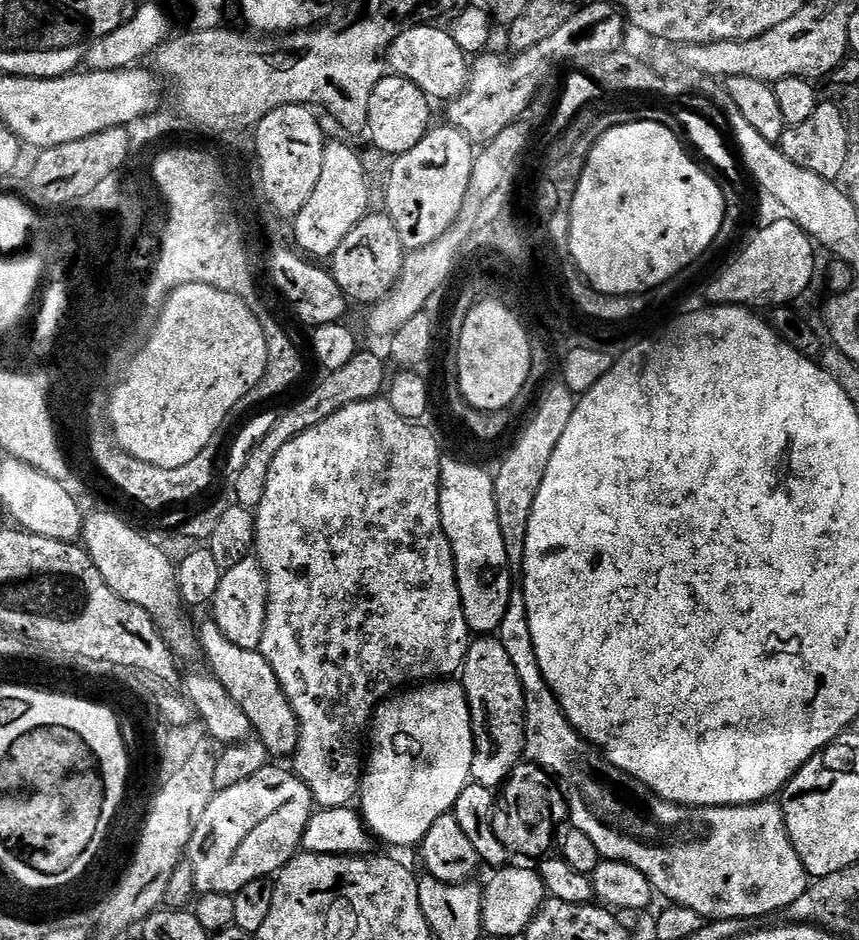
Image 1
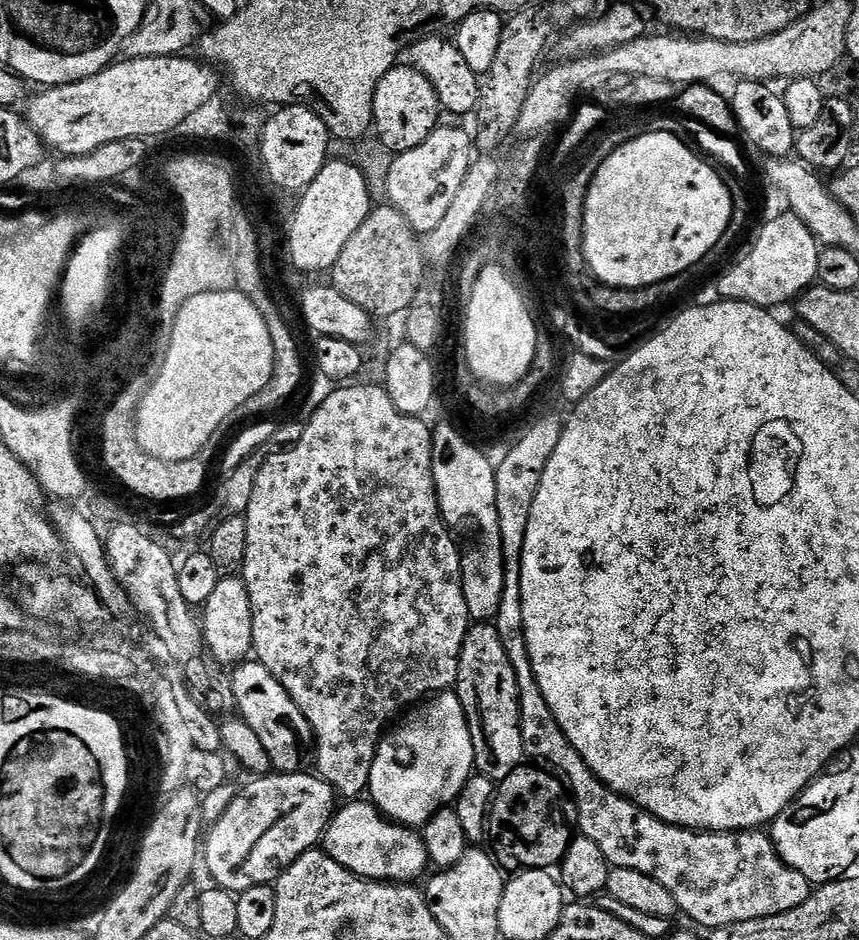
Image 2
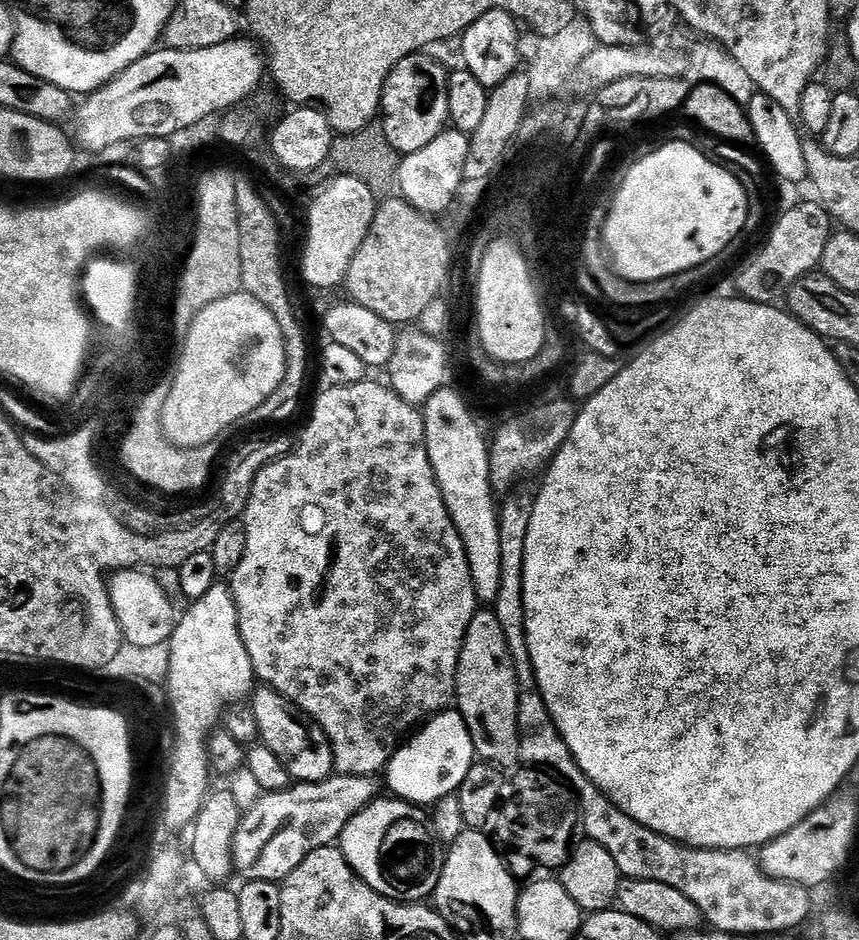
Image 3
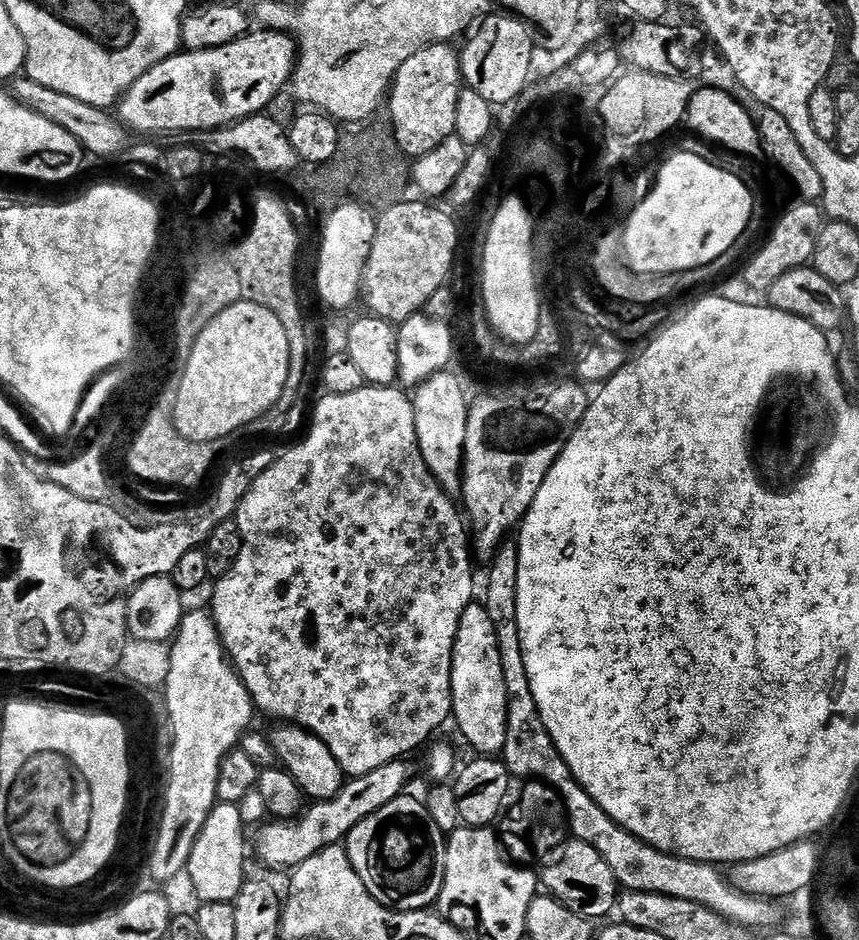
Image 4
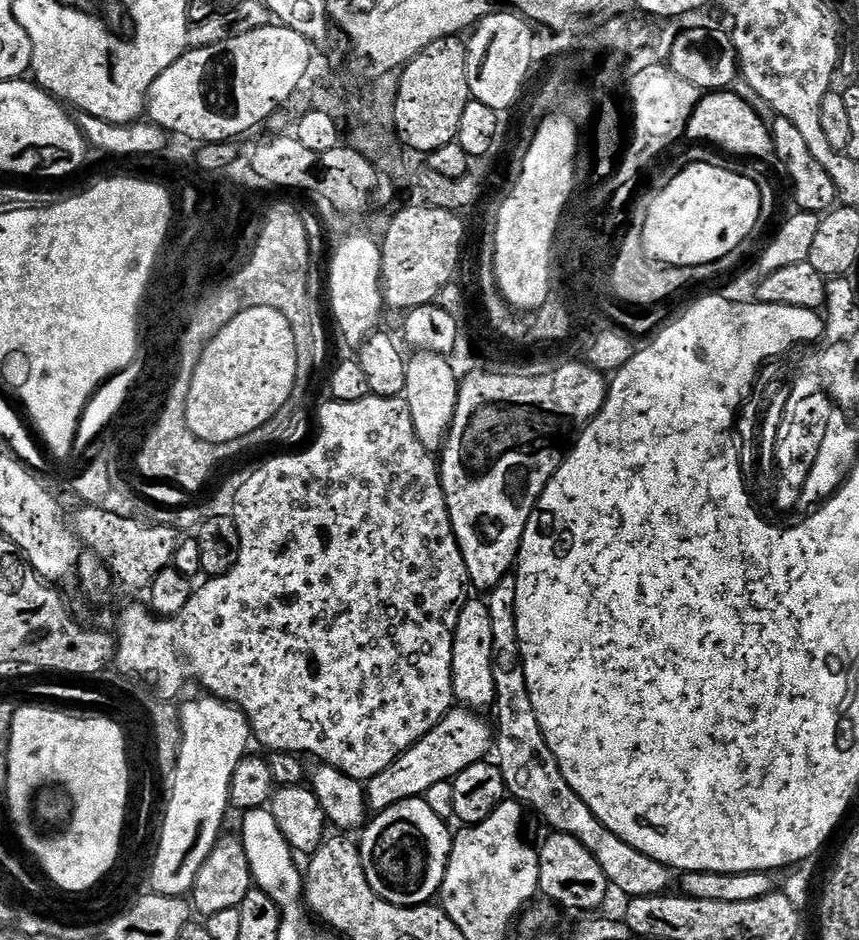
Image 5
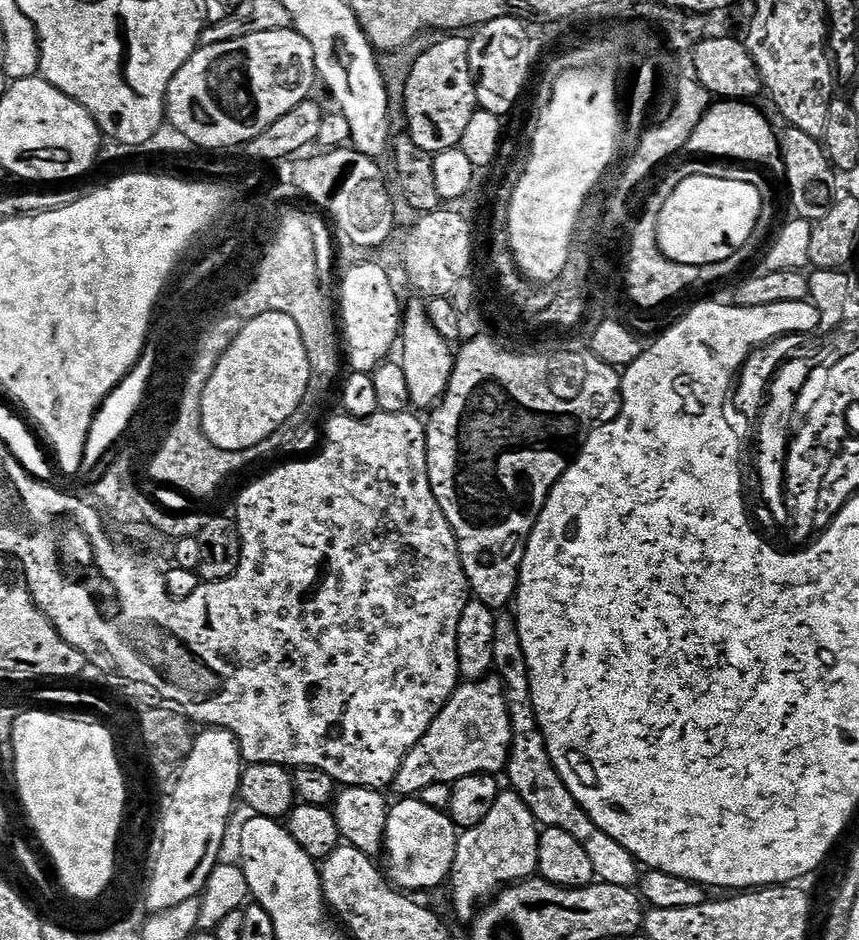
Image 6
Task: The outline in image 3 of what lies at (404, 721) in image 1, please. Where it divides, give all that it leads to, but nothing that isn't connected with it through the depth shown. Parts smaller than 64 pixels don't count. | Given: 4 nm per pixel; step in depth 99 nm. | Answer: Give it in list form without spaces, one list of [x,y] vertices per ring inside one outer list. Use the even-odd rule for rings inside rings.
[[[458,710],[437,712],[423,721],[397,747],[386,765],[386,788],[397,800],[417,806],[435,806],[442,798],[459,793],[466,774],[477,759],[470,730]]]

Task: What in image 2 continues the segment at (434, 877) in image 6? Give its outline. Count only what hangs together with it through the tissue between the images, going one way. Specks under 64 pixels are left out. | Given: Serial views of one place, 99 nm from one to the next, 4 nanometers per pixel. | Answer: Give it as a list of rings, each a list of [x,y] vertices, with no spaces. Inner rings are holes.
[[[356,798],[337,807],[330,826],[324,832],[323,851],[334,862],[346,866],[355,876],[381,882],[416,882],[430,868],[423,835],[415,827],[388,819],[375,804]]]

